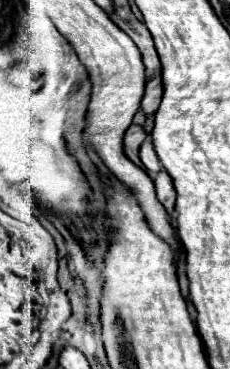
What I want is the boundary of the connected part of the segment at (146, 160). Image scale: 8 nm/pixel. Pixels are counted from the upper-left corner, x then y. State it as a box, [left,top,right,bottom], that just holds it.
[140,136,162,174]

